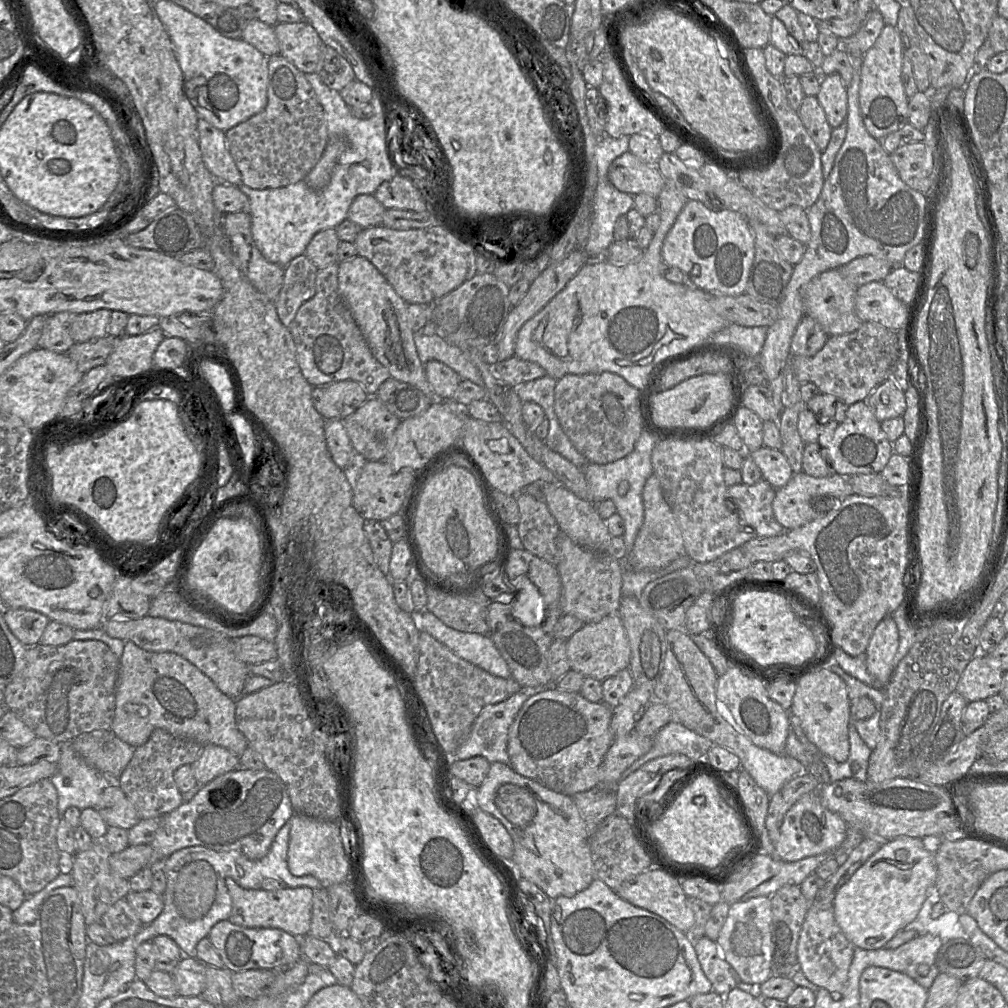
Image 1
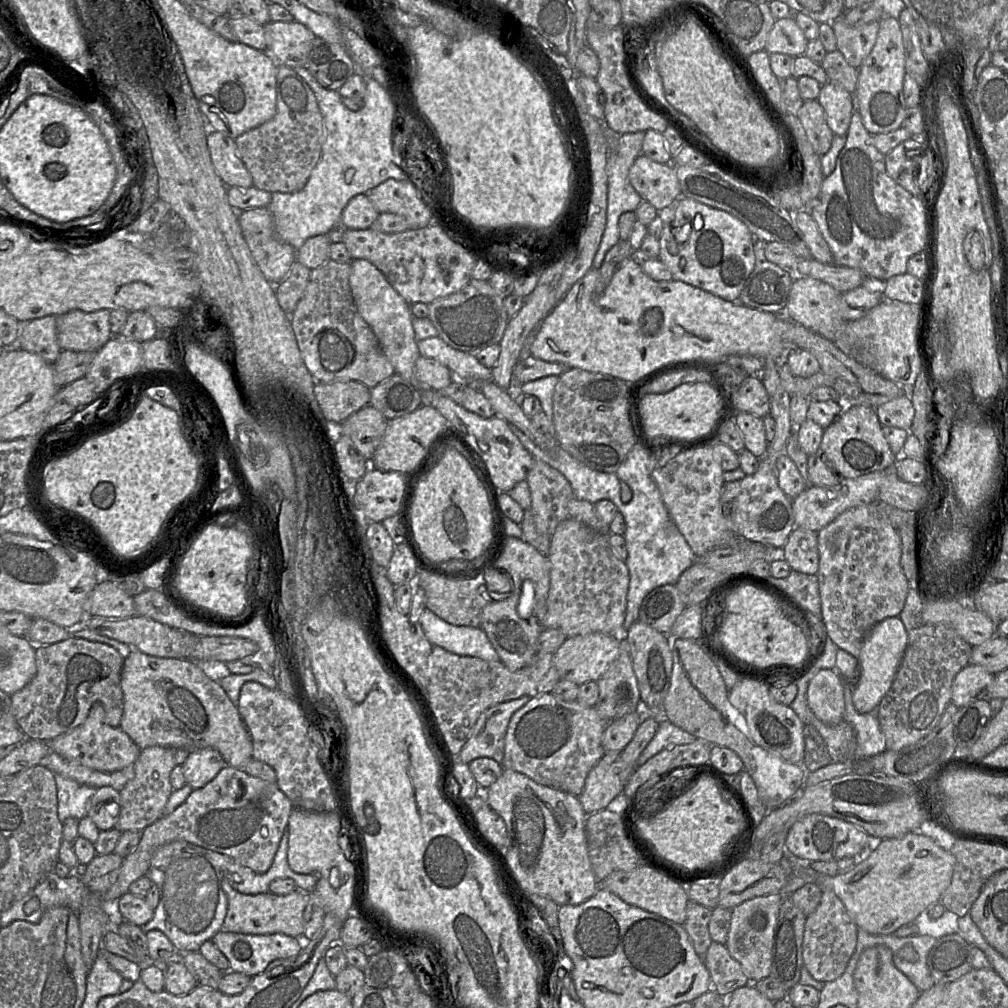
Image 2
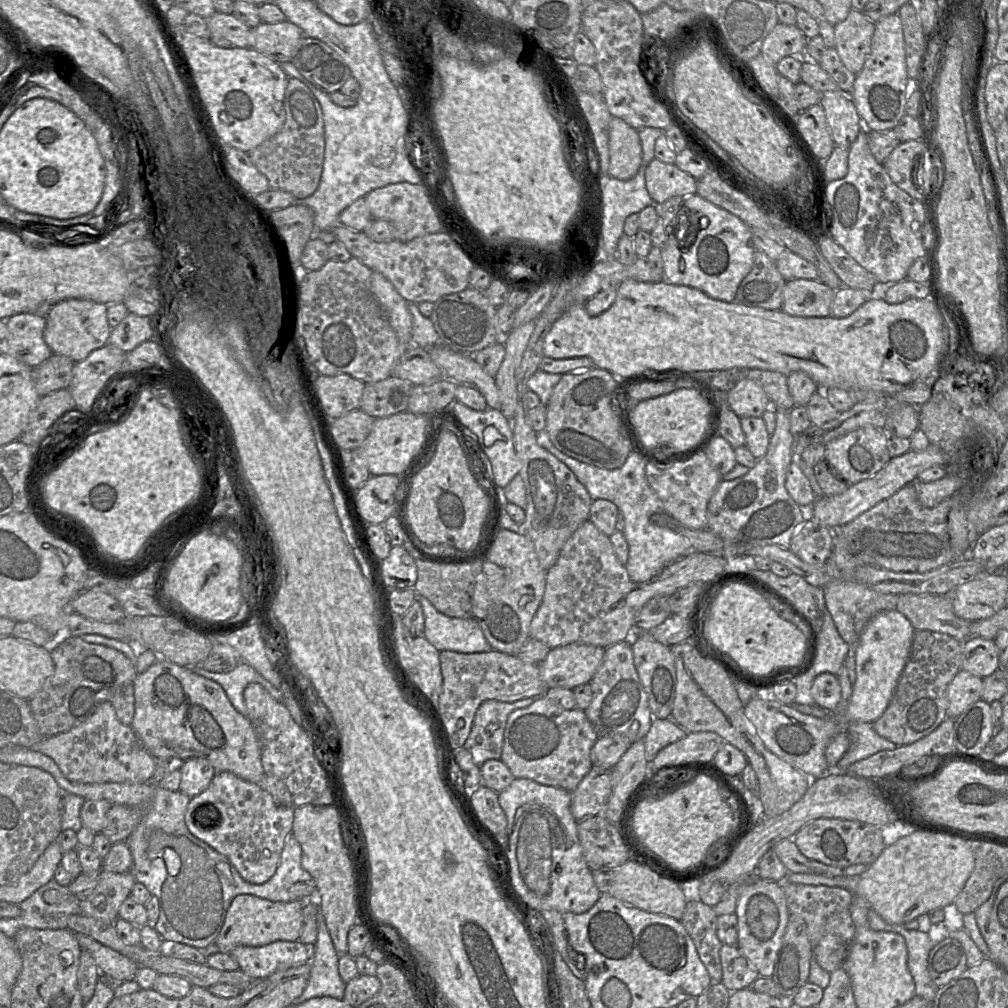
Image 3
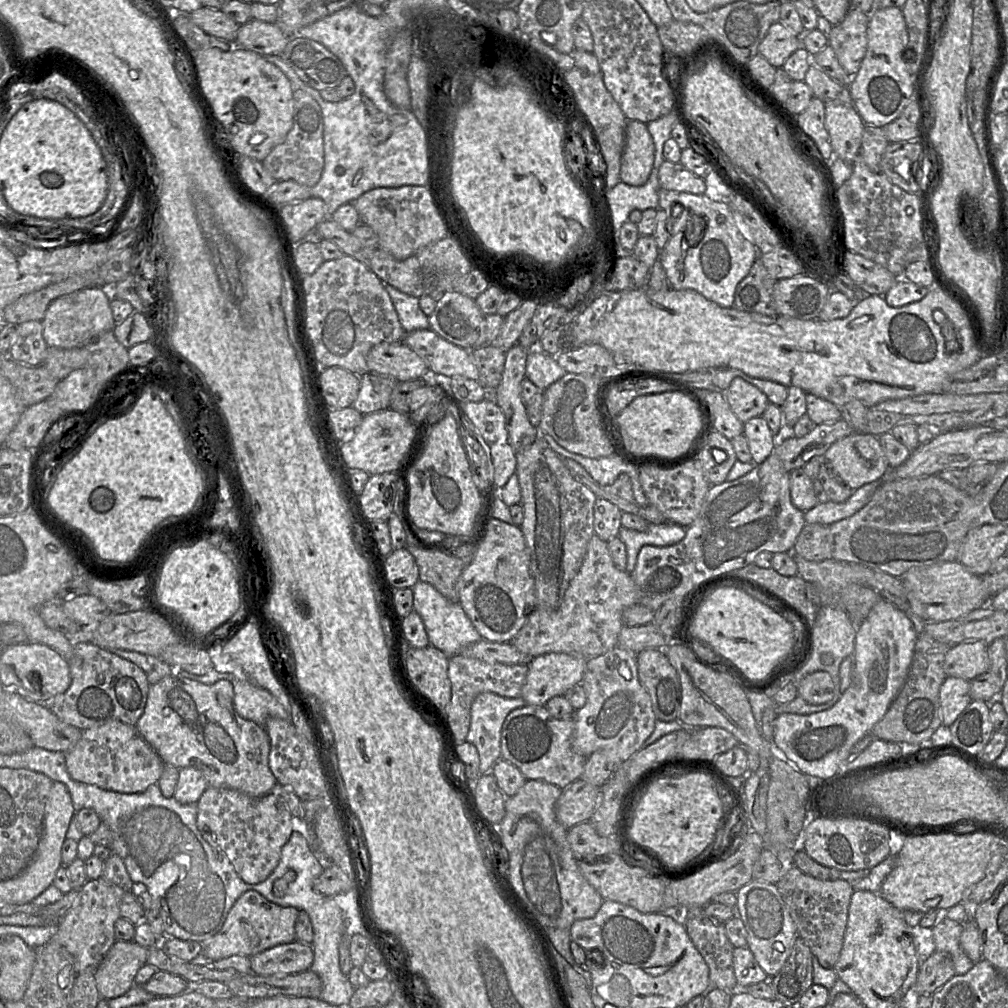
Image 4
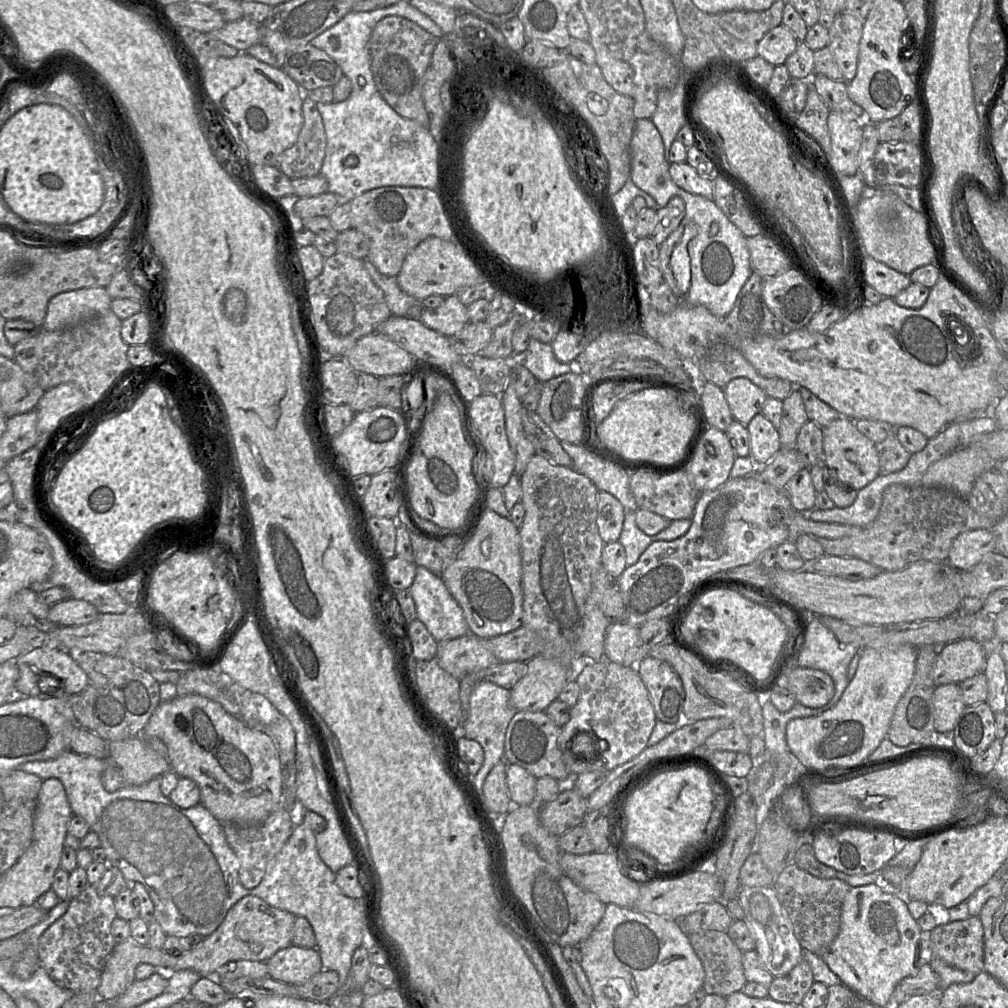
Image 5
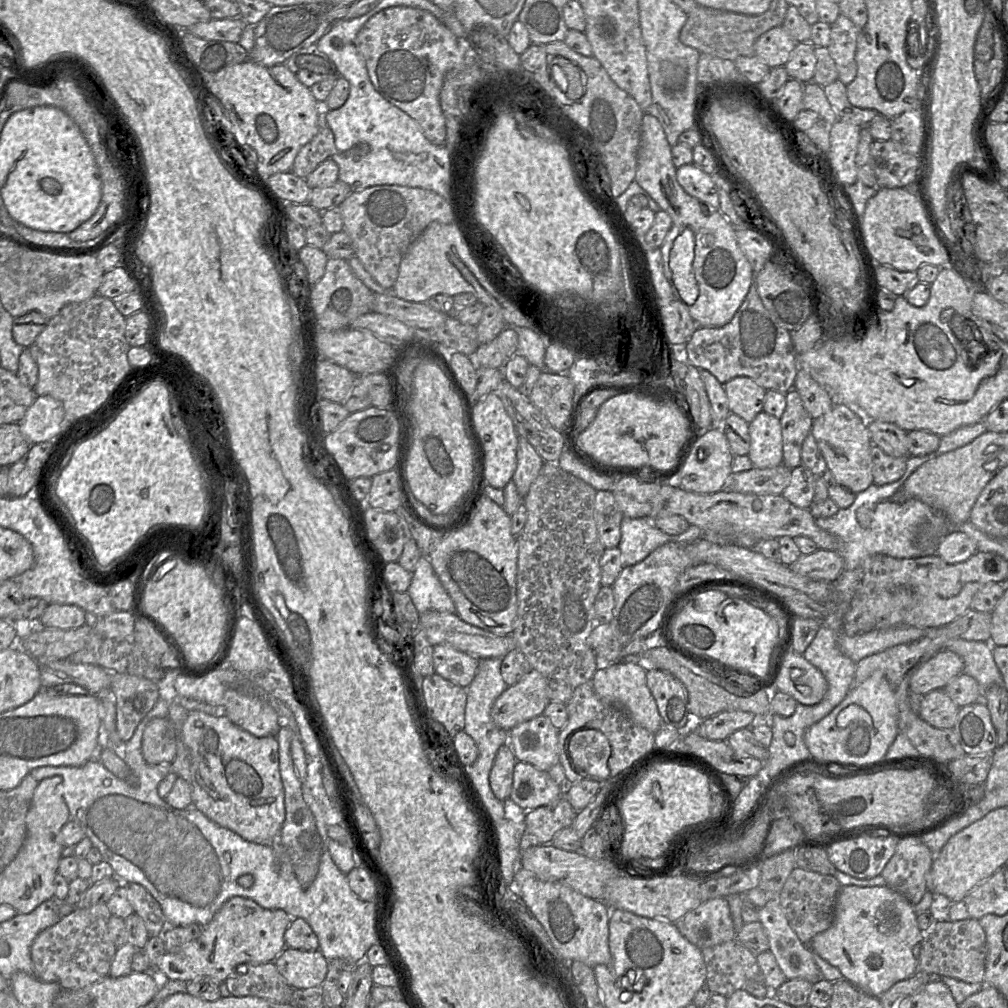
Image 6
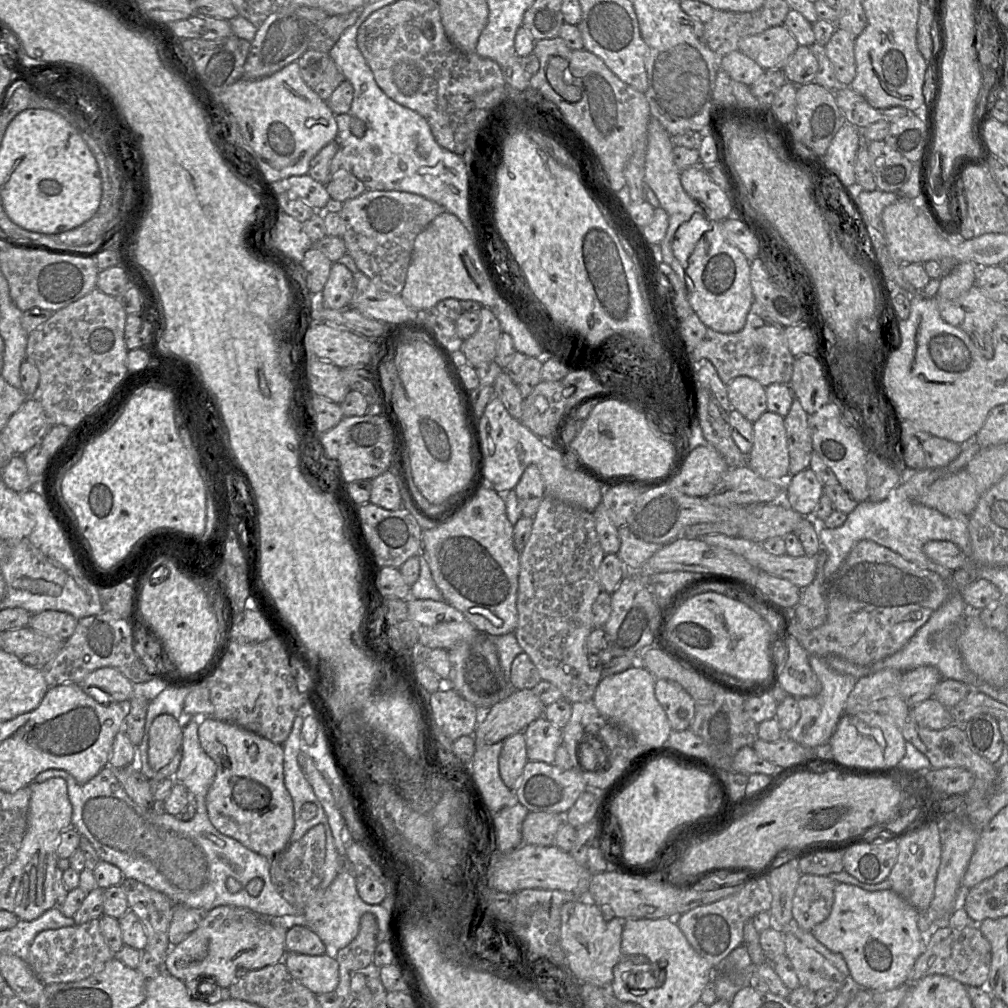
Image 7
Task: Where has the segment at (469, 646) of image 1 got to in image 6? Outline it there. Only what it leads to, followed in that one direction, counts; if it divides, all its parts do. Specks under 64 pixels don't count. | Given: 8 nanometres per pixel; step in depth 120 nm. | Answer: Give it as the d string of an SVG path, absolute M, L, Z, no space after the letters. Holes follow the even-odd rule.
M422 555L417 561L407 593L419 613L430 610L456 613L451 597L437 578L427 556Z

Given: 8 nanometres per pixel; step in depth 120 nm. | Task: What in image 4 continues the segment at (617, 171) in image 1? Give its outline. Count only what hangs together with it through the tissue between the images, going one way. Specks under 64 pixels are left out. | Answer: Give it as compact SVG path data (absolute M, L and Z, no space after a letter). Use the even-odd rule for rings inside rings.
M664 161L658 172L661 189L702 195L705 193L706 184L680 163Z

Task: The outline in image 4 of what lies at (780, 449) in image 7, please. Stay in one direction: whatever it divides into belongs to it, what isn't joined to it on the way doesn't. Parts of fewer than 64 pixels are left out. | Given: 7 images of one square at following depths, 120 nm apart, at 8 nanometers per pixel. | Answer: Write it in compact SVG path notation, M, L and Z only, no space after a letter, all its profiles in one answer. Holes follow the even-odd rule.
M762 416L754 417L744 423L745 435L752 461L756 464L763 463L774 451L777 439L771 432L766 420Z

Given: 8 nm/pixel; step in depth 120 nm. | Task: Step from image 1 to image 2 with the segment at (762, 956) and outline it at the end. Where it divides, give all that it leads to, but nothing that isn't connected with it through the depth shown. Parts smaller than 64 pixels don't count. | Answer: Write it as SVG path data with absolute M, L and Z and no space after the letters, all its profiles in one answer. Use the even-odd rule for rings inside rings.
M781 892L754 897L742 902L731 911L730 928L725 946L730 955L740 963L744 974L753 982L766 978L771 973L774 931L783 897Z

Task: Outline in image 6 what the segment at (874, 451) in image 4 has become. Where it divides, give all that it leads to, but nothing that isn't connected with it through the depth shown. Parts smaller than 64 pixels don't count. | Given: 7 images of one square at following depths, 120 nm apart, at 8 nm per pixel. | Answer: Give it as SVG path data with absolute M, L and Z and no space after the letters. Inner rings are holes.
M838 404L833 405L822 416L813 419L810 431L836 482L854 494L866 490L873 484L873 444L867 425L868 421L857 411L844 404Z

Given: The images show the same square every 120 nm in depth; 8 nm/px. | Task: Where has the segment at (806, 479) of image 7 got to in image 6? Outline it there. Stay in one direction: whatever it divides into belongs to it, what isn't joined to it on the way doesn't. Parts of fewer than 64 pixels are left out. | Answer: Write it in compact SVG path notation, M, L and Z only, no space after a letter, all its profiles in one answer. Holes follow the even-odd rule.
M799 465L791 469L789 485L781 495L793 505L810 509L813 504L816 476L806 467Z

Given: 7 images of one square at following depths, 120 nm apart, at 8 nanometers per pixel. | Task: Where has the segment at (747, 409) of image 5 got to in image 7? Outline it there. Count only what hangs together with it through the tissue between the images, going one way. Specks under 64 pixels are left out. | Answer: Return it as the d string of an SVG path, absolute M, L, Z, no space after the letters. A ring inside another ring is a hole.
M738 376L726 387L732 408L751 423L767 411L765 387L758 381L747 376Z

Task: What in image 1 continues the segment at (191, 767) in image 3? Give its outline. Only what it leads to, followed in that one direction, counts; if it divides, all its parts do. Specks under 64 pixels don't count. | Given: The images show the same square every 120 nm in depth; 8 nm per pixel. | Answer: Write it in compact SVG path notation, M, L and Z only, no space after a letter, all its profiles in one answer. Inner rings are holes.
M215 744L204 745L199 757L191 764L197 782L202 785L239 766L239 756Z

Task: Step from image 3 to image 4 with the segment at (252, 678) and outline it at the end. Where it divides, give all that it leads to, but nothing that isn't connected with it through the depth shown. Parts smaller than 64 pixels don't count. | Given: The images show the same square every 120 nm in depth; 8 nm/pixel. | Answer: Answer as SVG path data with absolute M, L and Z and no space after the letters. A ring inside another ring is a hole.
M215 669L204 675L196 675L185 670L175 670L178 677L188 678L207 685L219 680L228 680L233 685L234 708L244 719L264 726L268 718L281 718L290 721L290 715L282 704L266 689L260 688L246 678L230 673L220 673Z

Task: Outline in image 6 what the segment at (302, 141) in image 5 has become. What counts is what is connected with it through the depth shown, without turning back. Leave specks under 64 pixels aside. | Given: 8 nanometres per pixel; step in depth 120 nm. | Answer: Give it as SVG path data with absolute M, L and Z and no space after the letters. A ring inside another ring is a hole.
M322 122L317 134L297 153L291 172L306 178L319 164L330 158L334 150L334 134L329 126Z

